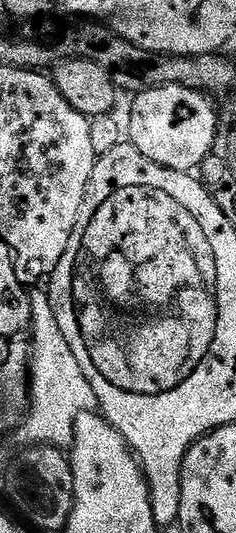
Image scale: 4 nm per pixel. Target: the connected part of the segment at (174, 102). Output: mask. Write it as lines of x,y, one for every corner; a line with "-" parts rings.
159,84
155,88
144,89
132,97
133,100
133,109
129,112
129,128
127,124
127,140
132,147
139,150
141,156
147,157
151,164
158,164
164,168
170,168
176,172
188,172
192,173
194,170
200,169
201,165
204,164
205,160
209,156
209,151
213,149
213,143
217,137
217,121
219,119
218,109
213,109
213,104
206,93
195,89
195,88
184,88
178,84

